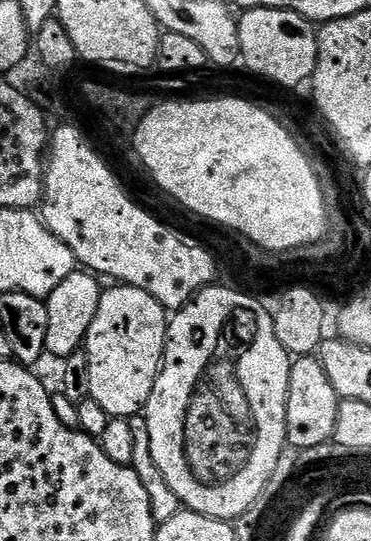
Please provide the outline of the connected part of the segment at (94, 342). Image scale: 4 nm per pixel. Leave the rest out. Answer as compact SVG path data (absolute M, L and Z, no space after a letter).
M119 284L107 288L101 302L97 306L97 318L93 318L93 326L89 326L89 334L85 341L85 351L89 358L89 390L90 399L101 406L112 418L130 418L138 416L147 407L147 399L153 390L159 369L163 366L163 351L167 345L168 309L163 307L153 294L132 284Z

